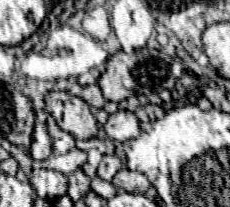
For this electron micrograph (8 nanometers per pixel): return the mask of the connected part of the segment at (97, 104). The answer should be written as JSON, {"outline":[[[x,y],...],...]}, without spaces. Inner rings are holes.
{"outline":[[[91,84],[91,86],[83,86],[81,94],[79,94],[91,108],[103,108],[105,106],[105,98],[101,94],[101,88],[97,84]]]}

